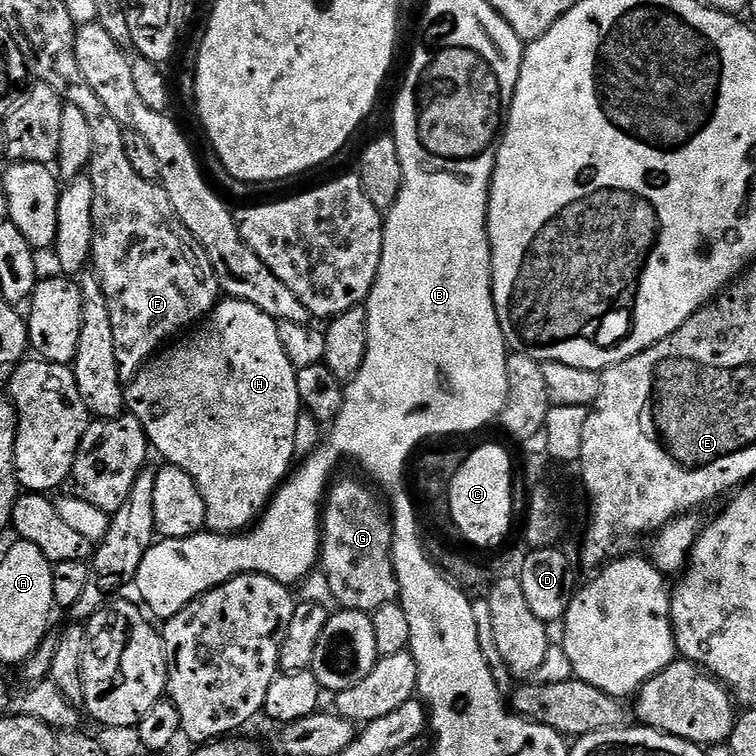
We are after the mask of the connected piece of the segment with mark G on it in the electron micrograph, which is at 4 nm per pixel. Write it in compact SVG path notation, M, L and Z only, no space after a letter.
M340 480L329 487L326 507L322 512L322 535L320 537L319 571L330 582L330 594L334 594L337 605L349 612L378 610L378 606L397 603L400 595L398 578L392 561L392 525L390 512L384 504L360 480Z

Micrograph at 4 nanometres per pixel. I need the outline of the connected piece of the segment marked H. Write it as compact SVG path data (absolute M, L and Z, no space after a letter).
M224 298L199 327L189 331L183 338L177 339L171 346L165 347L141 368L133 380L127 381L124 403L130 415L138 418L138 422L143 426L151 447L155 451L157 448L168 459L165 461L171 467L186 470L186 474L190 474L190 478L196 480L198 490L206 502L204 523L207 531L235 534L251 528L260 519L264 509L268 507L268 502L272 499L276 489L288 479L293 471L292 460L297 459L294 433L298 431L298 418L302 411L298 398L297 371L290 362L290 358L286 358L286 350L282 350L282 342L278 338L277 321L272 320L270 314L262 314L262 310L258 310L258 306L250 306L250 302Z

